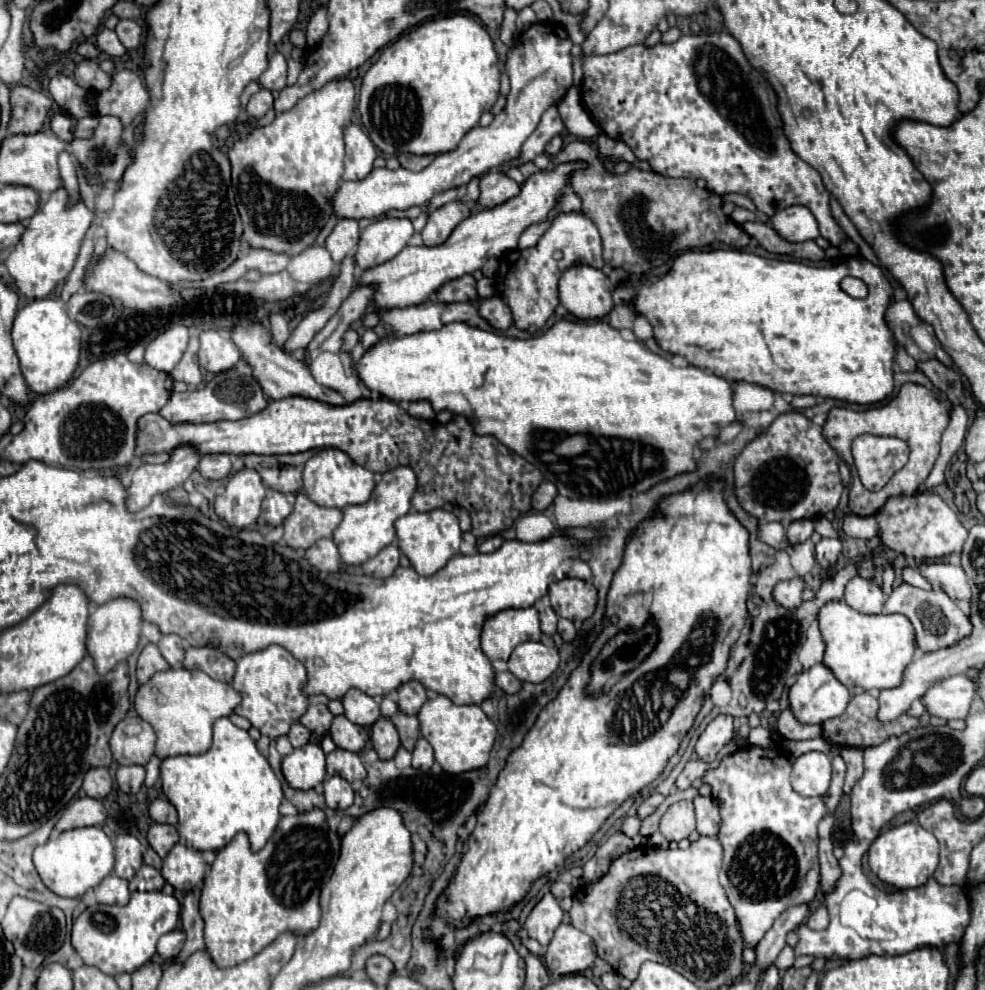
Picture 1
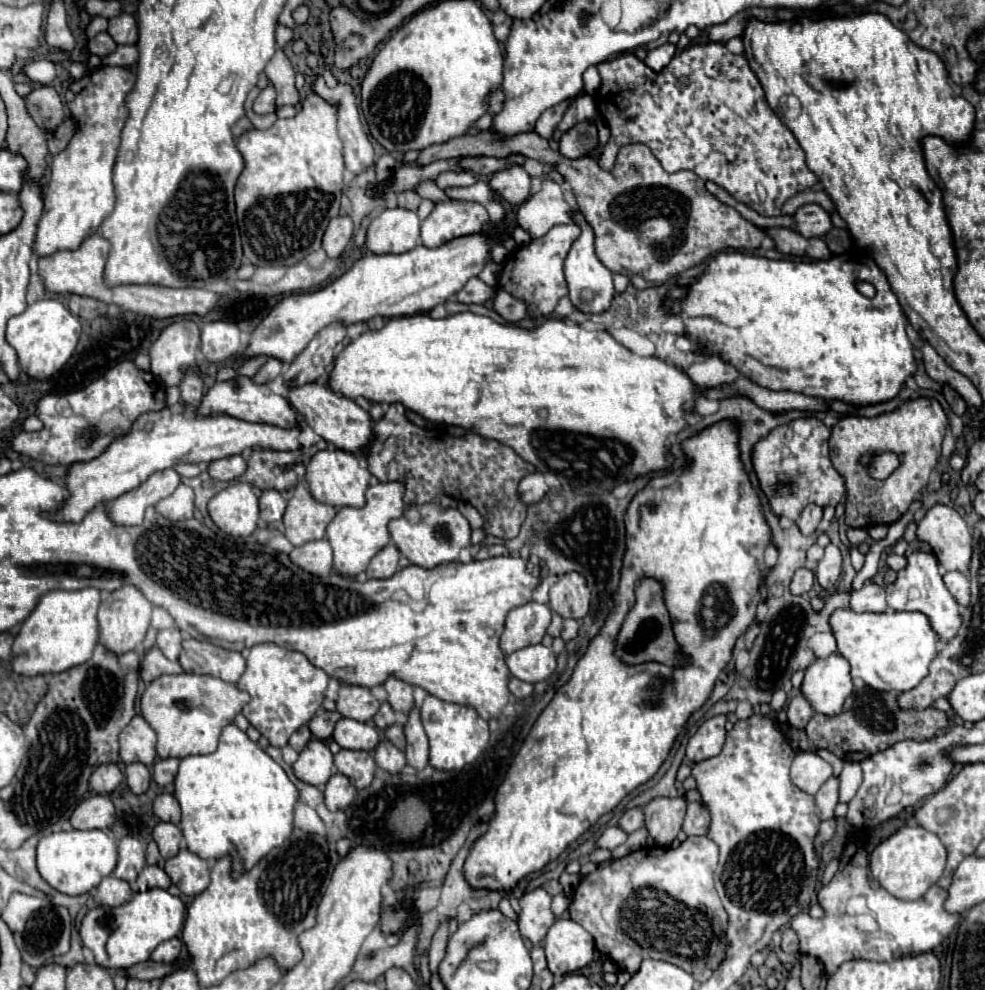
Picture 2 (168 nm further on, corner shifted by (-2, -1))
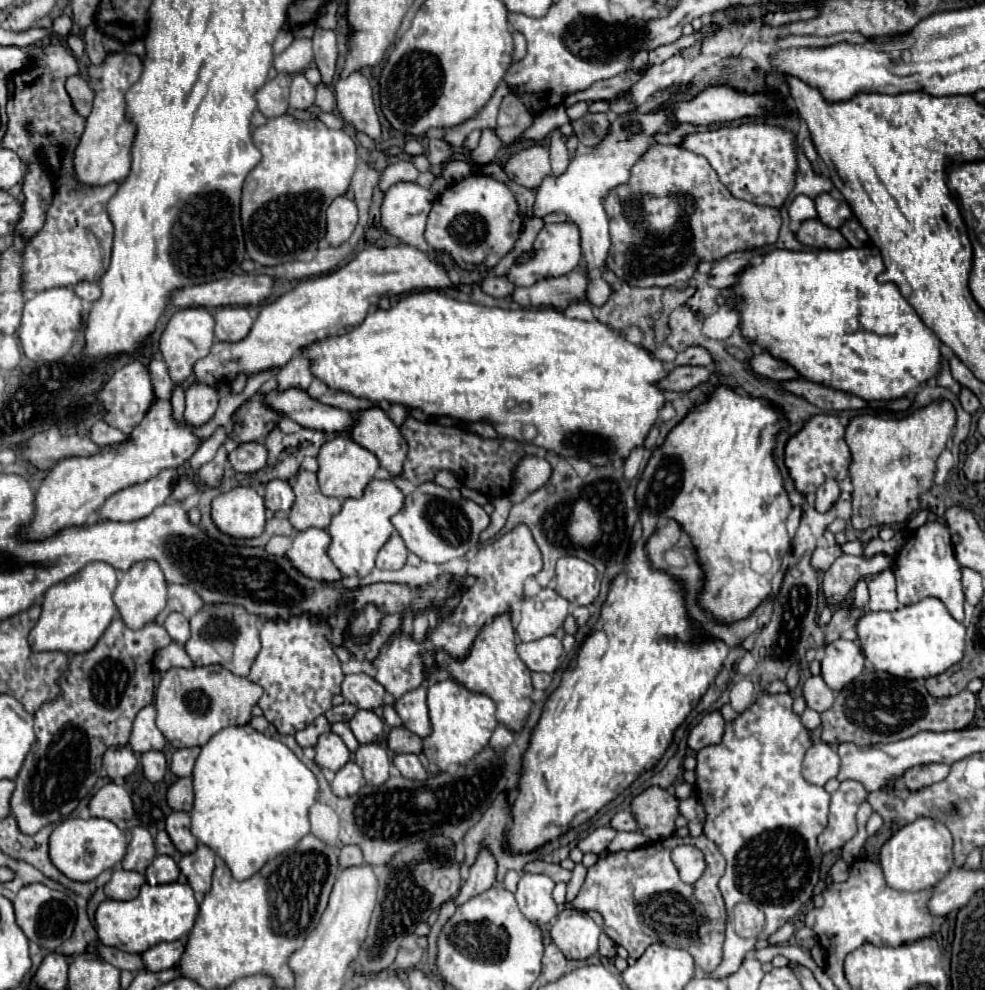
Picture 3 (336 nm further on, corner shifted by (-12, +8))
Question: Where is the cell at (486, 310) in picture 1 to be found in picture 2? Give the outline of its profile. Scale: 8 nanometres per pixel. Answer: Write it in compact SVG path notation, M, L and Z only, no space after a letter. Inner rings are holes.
M498 291L498 295L494 297L494 311L508 323L518 323L528 313L526 305L506 291Z

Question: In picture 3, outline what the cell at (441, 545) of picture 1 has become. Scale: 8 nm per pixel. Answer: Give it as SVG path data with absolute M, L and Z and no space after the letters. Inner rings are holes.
M426 482L406 496L402 510L394 514L390 522L410 552L424 562L442 564L452 558L460 558L470 548L478 546L478 536L490 524L490 516L480 504L466 500L458 488L448 490L434 482Z

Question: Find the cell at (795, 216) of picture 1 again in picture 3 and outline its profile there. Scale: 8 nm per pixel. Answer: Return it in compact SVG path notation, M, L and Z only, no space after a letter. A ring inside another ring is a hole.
M820 194L816 198L818 220L828 224L830 228L840 228L846 220L852 218L852 208L846 200L836 200L830 194Z

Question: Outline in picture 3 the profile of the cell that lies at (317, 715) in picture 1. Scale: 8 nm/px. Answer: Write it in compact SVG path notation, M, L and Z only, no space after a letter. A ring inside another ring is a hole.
M344 702L344 704L340 704L340 706L334 706L334 708L330 708L324 716L328 718L328 722L330 724L334 724L334 722L348 722L354 714L356 714L356 706L354 704L350 704L350 702Z

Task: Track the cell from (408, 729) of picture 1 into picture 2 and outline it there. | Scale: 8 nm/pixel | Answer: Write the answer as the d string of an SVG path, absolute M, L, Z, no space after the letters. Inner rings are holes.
M392 725L386 729L386 739L390 739L398 749L406 749L406 737L404 737L404 727L402 725Z

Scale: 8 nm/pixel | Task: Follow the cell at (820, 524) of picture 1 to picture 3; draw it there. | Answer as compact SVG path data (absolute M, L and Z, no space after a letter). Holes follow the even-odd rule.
M884 570L872 578L868 584L870 590L870 610L896 610L900 608L900 602L896 598L896 580L892 570Z

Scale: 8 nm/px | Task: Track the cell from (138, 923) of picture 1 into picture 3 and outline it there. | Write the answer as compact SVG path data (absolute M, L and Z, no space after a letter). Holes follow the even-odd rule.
M144 884L134 900L104 900L96 910L96 932L98 940L106 946L114 946L130 954L142 954L160 942L182 940L192 930L196 916L198 902L188 884Z

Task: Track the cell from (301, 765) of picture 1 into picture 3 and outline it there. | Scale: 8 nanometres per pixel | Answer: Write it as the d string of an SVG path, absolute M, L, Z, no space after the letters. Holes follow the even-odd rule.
M324 732L316 744L316 764L320 768L340 770L350 760L350 750L334 732Z

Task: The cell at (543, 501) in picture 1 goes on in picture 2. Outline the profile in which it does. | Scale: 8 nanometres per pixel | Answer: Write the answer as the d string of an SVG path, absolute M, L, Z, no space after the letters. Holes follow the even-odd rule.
M542 473L526 475L526 477L520 481L520 487L518 487L518 493L520 493L520 497L522 497L522 501L524 501L526 505L538 503L548 491L550 491L550 487L546 485Z

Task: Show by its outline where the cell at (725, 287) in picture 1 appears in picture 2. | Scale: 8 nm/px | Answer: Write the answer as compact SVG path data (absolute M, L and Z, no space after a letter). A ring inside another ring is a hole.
M723 251L710 261L706 271L688 287L688 291L682 299L668 297L666 305L680 309L680 311L676 311L676 315L682 319L686 337L694 343L694 347L698 351L702 351L704 355L718 355L720 359L724 359L726 363L736 367L738 373L742 373L744 377L748 377L750 381L754 381L754 383L758 383L760 387L766 387L766 389L794 391L794 393L802 393L802 395L808 395L808 397L820 397L820 399L826 399L826 401L838 399L838 401L852 403L852 405L874 405L874 403L894 399L898 395L898 391L902 389L906 377L910 377L916 371L912 343L908 341L908 335L906 335L906 315L902 313L902 307L900 307L898 297L894 295L894 291L892 289L888 291L886 275L882 273L882 269L872 259L866 259L866 265L858 263L858 261L852 261L852 259L844 259L844 257L832 257L828 261L808 261L808 263L804 263L804 261L772 261L772 259L745 252ZM856 281L872 283L876 287L876 295L872 299L860 295L854 287Z

